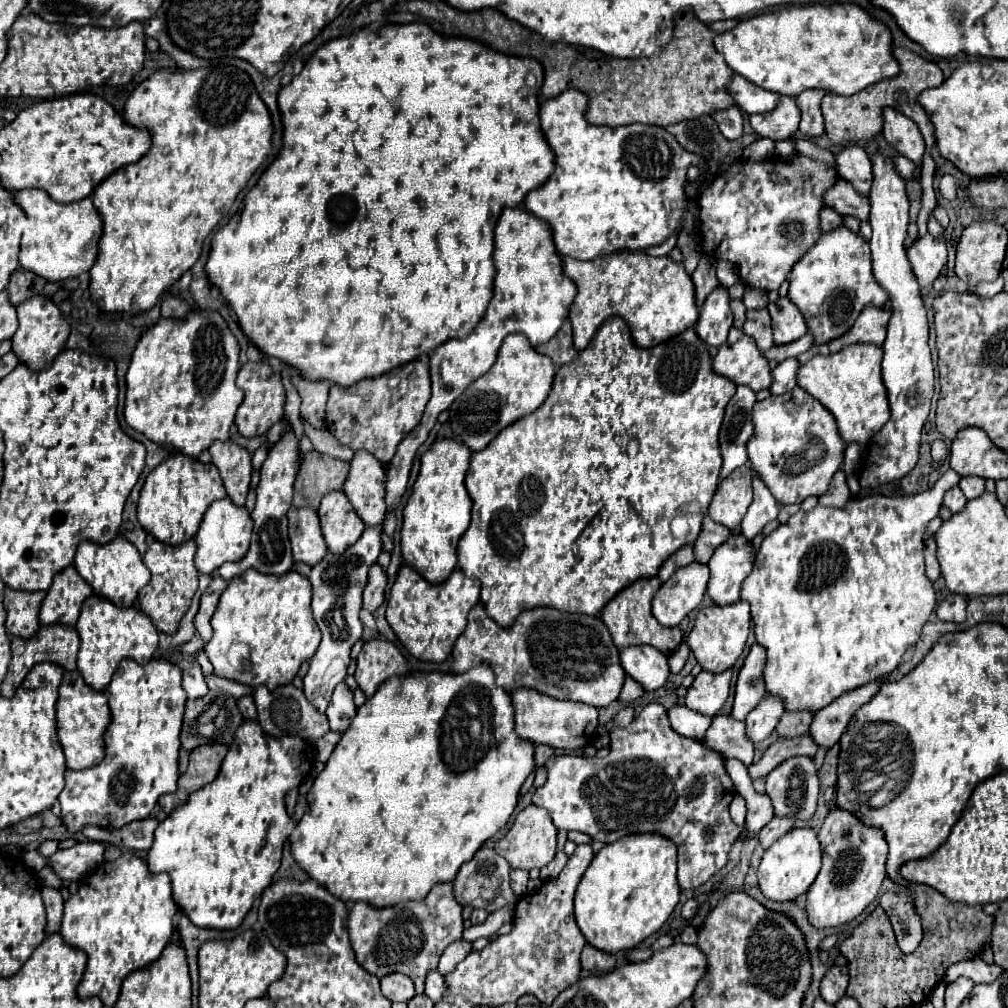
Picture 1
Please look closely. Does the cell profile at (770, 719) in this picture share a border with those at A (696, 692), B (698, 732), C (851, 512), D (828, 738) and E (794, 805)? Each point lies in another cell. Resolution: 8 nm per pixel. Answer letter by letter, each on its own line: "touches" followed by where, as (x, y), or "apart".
A: apart
B: apart
C: touches (780, 698)
D: apart
E: apart

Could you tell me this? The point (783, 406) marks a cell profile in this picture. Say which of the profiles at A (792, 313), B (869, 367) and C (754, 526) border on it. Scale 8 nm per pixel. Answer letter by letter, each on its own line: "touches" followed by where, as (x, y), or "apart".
A: apart
B: touches (827, 409)
C: touches (767, 487)

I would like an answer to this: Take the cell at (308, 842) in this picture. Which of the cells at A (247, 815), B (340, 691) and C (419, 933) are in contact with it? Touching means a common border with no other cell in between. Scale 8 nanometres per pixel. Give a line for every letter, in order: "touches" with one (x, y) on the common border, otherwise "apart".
A: touches (291, 832)
B: touches (351, 720)
C: touches (402, 901)

